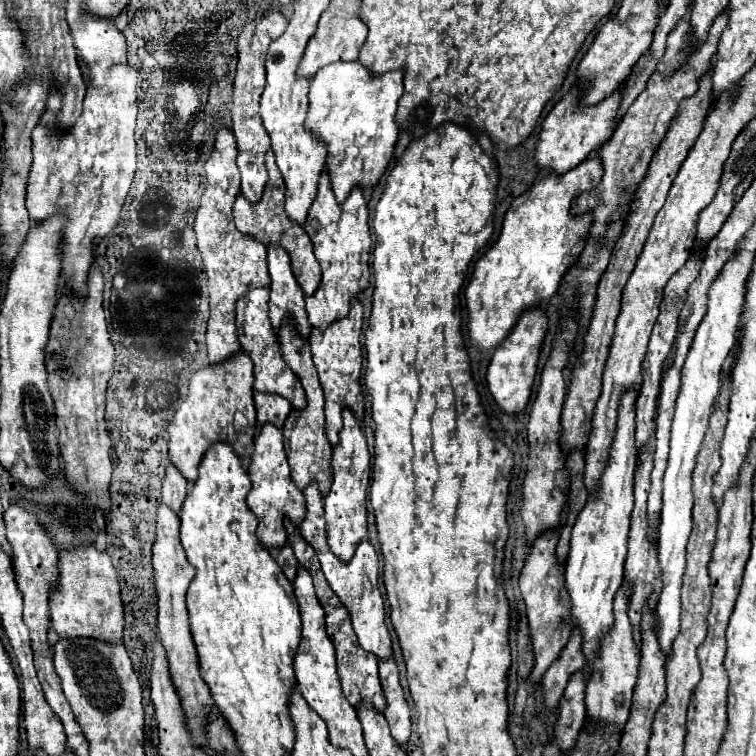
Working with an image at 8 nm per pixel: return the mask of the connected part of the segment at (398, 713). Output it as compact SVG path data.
M394 658L380 662L380 680L386 696L384 716L388 720L390 732L396 738L396 742L406 744L410 738L410 706L404 698L404 692L398 680L398 666Z

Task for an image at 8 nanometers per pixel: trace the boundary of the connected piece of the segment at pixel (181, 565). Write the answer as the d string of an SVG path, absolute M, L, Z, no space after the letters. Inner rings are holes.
M160 502L158 506L158 518L156 518L156 542L152 548L152 564L154 564L154 580L156 580L156 596L158 596L158 636L166 648L168 654L168 662L170 662L170 672L172 672L172 682L180 694L182 700L182 708L186 714L186 726L192 732L192 738L196 740L198 746L204 746L204 716L208 714L208 708L214 704L212 696L210 696L210 688L204 682L202 674L200 674L200 660L198 660L198 652L190 634L190 626L188 626L188 610L186 610L186 590L188 584L194 576L194 568L188 562L180 536L178 536L178 528L180 528L180 518L176 512L172 512L172 508L164 506L164 502Z

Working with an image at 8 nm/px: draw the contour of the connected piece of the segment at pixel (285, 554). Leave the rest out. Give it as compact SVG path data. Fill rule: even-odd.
M286 542L282 548L270 548L270 554L272 554L272 558L280 564L280 568L282 568L284 574L286 574L286 578L292 582L294 576L296 576L296 568L298 568L298 560L296 560L296 556L294 556L292 546Z

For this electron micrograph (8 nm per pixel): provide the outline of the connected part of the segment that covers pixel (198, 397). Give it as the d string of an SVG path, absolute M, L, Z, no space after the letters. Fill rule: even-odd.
M236 352L224 362L208 364L206 368L194 372L188 384L188 396L176 410L168 434L170 434L170 460L178 466L178 470L188 478L196 480L198 464L208 450L210 444L228 442L242 460L248 460L254 452L254 430L256 430L256 408L252 400L254 392L254 374L252 374L252 358L244 352ZM242 410L248 416L248 428L242 434L234 430L234 414Z

